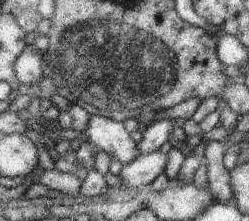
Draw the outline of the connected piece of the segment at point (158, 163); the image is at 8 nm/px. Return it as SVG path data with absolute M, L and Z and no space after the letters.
M156 150L155 152L138 155L134 161L124 164L118 175L123 186L137 188L148 186L158 175L164 172L167 154Z

